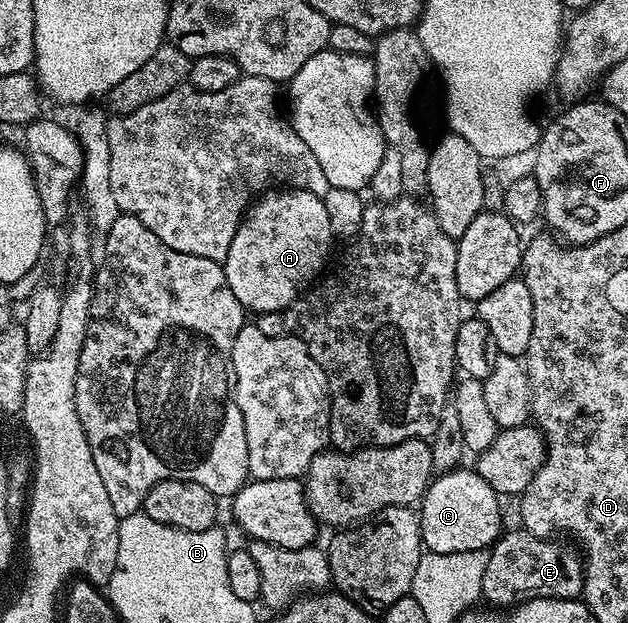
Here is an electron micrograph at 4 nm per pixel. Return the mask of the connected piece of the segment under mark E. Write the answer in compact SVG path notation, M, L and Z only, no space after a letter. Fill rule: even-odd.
M523 527L516 528L510 533L509 530L502 532L488 550L487 571L483 571L482 598L493 607L513 607L522 599L530 597L580 598L585 588L585 571L582 558L578 554L576 557L571 550L556 545L556 540L536 537L535 534L528 533Z

